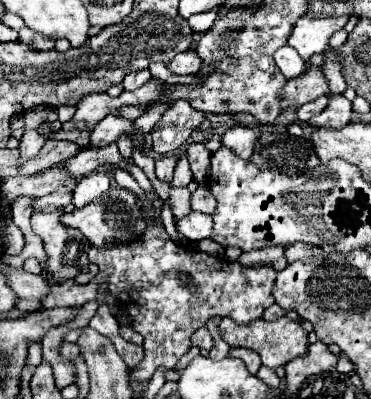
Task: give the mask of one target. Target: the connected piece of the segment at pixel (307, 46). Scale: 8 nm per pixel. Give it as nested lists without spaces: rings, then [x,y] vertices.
[[[302,16],[290,38],[288,38],[288,46],[292,46],[302,60],[308,60],[310,56],[324,52],[328,48],[328,40],[330,36],[344,28],[348,16],[340,16],[340,18],[308,18]]]

